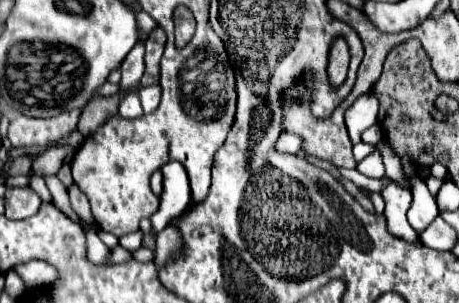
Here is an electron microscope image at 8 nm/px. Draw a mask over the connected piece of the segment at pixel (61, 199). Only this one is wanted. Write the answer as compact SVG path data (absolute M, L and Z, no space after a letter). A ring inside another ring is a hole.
M46 177L46 185L48 185L48 189L50 189L52 197L54 197L54 205L56 205L62 213L66 213L66 215L68 215L68 217L72 217L74 221L78 221L76 213L74 213L74 211L72 211L72 207L70 207L68 193L66 193L64 185L58 181L58 177Z

